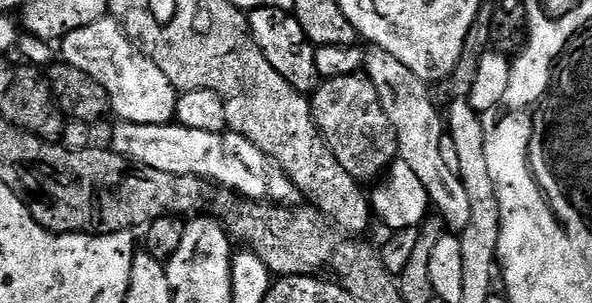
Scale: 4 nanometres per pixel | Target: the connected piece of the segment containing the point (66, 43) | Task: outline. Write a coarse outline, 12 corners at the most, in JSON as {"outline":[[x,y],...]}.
{"outline":[[111,16],[63,35],[111,113],[167,126],[178,91]]}

